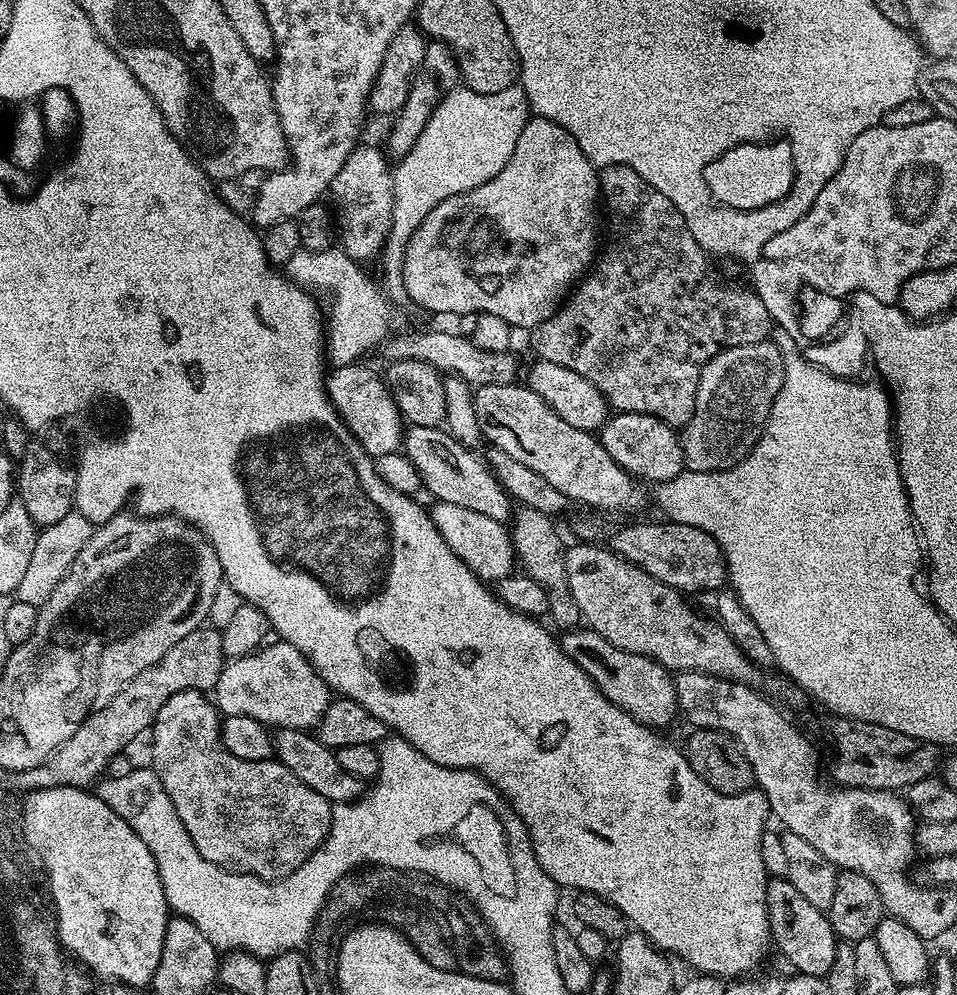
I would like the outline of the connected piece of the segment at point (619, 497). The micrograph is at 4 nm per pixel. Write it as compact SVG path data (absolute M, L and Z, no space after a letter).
M523 383L482 384L474 393L474 413L481 437L488 439L491 447L522 462L522 466L530 466L530 470L542 474L554 490L562 490L569 502L577 500L606 512L636 512L643 506L644 492L640 489L643 487L606 454L599 439L593 433L562 422L562 418Z

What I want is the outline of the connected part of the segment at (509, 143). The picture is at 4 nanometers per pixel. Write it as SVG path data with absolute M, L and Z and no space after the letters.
M519 83L510 85L498 94L478 94L469 88L458 86L438 102L438 110L430 114L430 122L414 142L410 154L399 157L392 172L393 220L387 243L382 251L384 272L399 277L404 267L404 251L418 226L446 198L462 194L490 182L510 162L514 146L518 146L518 134L530 119L528 99Z

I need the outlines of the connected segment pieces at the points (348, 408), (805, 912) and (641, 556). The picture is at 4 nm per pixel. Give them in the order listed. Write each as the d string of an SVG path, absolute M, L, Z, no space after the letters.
M357 362L341 368L332 368L326 376L326 391L328 401L335 406L336 413L344 421L344 425L354 434L356 441L368 451L369 456L375 458L382 454L401 451L406 424L390 394L385 377L381 373L379 376L374 369L367 368L366 365L367 363Z
M786 878L769 879L766 890L766 914L771 943L788 959L789 969L801 976L827 977L834 966L834 950L838 937L825 912L806 902Z
M624 524L609 534L606 540L607 547L617 552L623 560L628 560L634 566L646 570L650 578L658 578L666 586L675 588L681 594L688 592L715 593L723 589L726 584L726 565L724 555L720 552L718 542L706 530L698 530L698 526L686 526L685 524Z

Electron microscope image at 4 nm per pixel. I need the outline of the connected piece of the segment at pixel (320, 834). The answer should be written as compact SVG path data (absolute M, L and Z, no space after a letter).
M187 688L174 694L174 698L166 701L162 710L158 710L156 721L151 726L154 740L154 758L151 767L158 774L162 786L166 786L166 794L170 794L170 802L174 802L174 810L178 810L178 818L182 822L182 826L186 826L186 834L190 834L194 846L198 846L198 854L202 854L202 858L206 858L206 862L214 862L214 866L224 868L227 872L256 876L259 880L281 880L294 874L298 870L298 866L302 866L302 862L306 862L306 858L310 858L310 854L314 854L317 846L326 839L332 821L333 803L322 798L322 794L318 794L318 790L310 790L310 786L306 786L298 778L294 778L292 771L275 758L262 762L234 758L234 754L230 754L230 750L226 750L226 746L222 746L221 719L221 713L215 703L205 693L197 692L195 688Z

